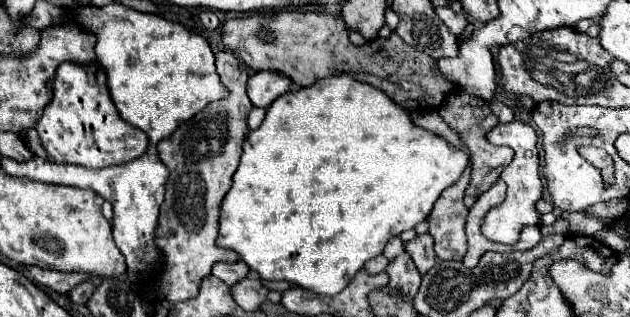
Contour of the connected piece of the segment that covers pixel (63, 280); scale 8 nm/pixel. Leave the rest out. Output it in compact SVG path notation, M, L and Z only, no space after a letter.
M29 266L29 272L37 284L47 286L59 294L67 294L79 282L93 280L93 276L85 272L57 272L57 270L45 270L39 266Z

